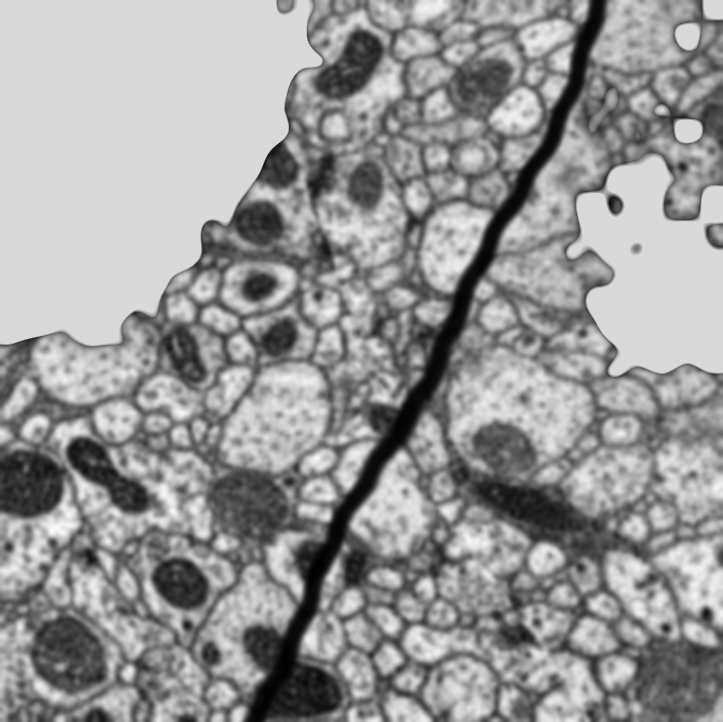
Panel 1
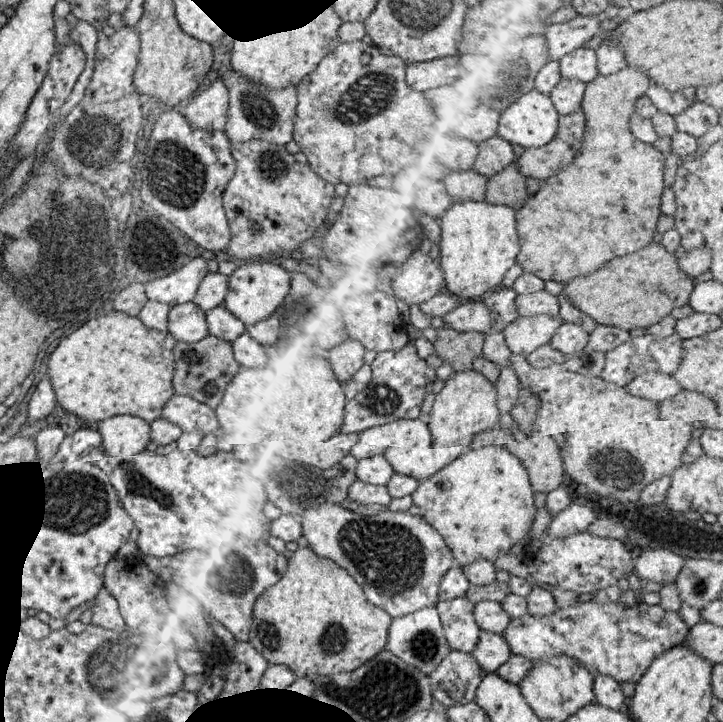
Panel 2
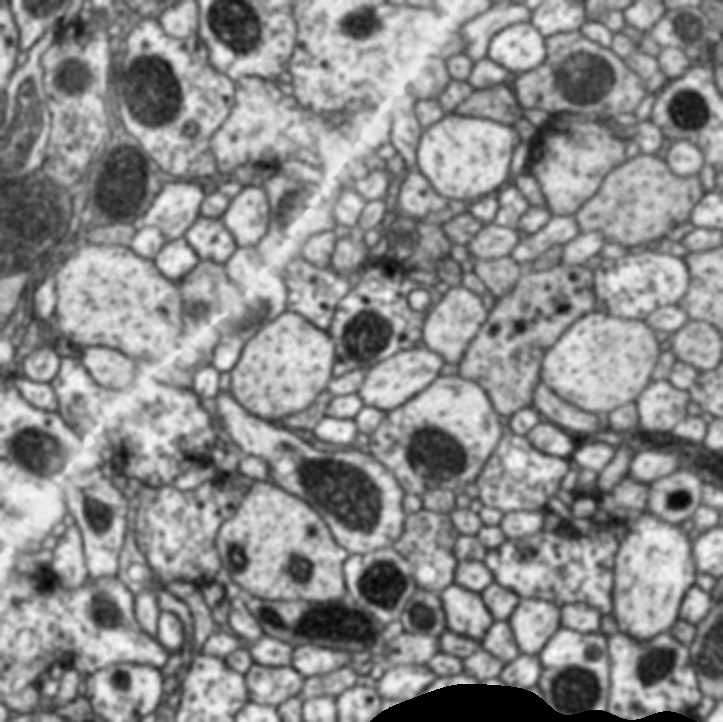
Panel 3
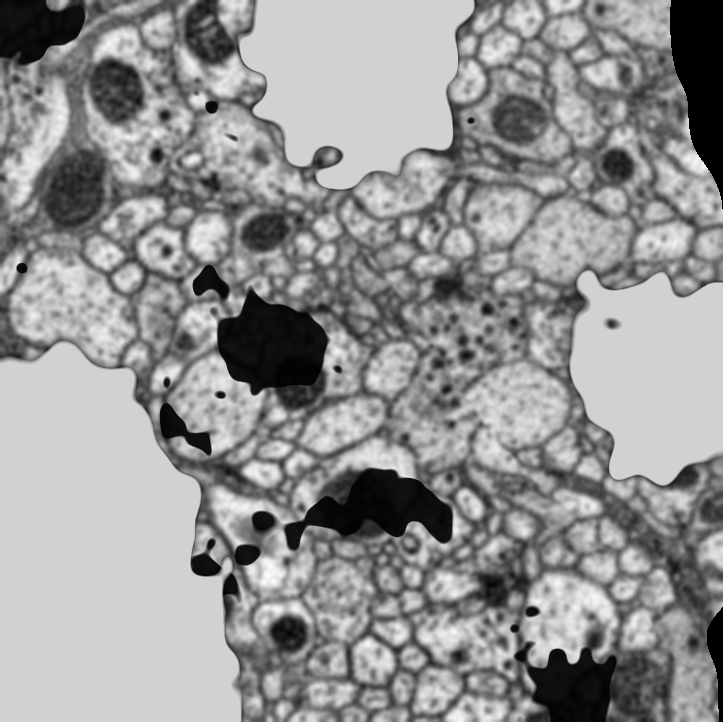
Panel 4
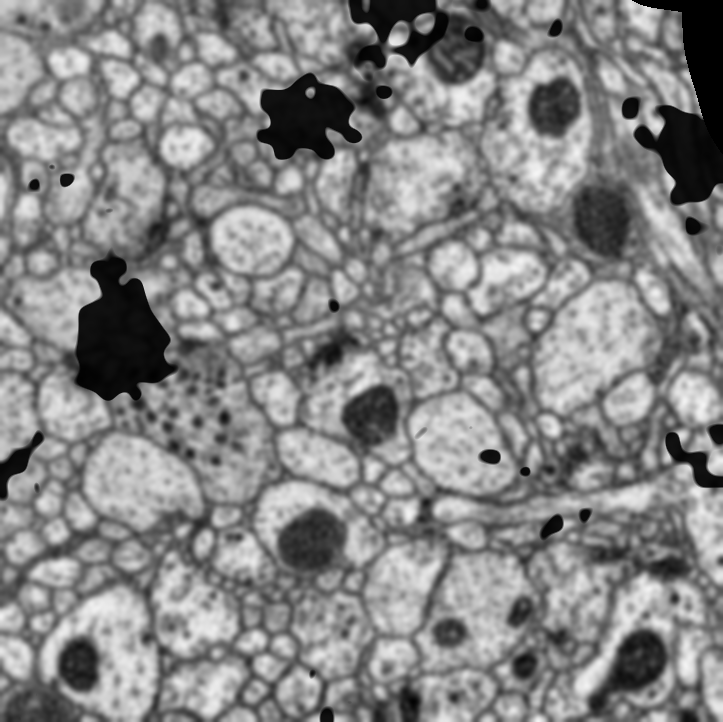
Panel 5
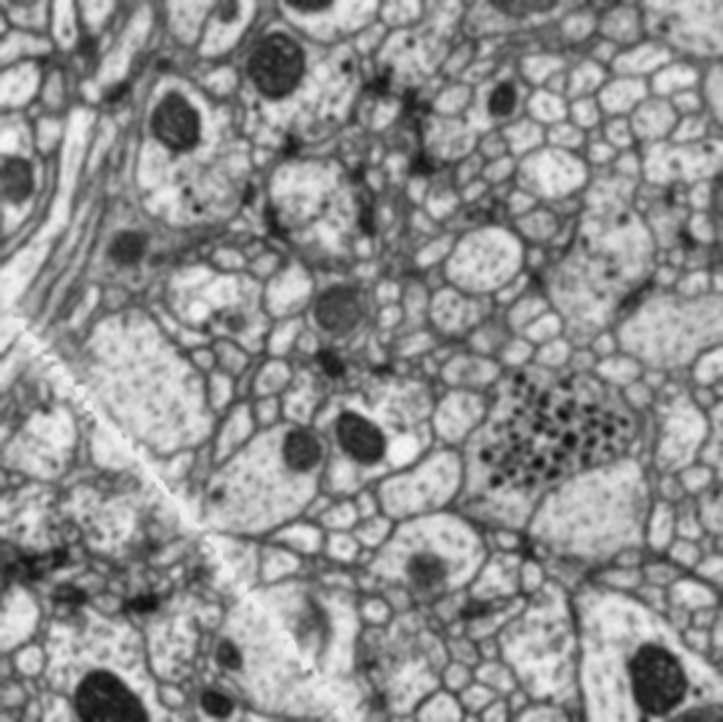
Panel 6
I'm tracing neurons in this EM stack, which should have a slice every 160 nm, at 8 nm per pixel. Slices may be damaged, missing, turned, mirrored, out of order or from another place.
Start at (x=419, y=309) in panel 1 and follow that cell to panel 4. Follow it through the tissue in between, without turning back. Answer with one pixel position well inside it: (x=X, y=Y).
(x=435, y=265)

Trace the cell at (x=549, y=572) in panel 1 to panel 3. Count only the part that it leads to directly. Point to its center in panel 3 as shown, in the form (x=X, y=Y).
(x=647, y=467)

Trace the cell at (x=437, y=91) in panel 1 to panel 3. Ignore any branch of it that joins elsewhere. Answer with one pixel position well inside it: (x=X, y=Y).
(x=479, y=34)

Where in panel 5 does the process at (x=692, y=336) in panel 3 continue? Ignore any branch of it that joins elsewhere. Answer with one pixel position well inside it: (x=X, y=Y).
(x=20, y=479)

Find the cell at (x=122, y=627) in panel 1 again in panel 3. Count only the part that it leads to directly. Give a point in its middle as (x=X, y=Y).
(x=99, y=511)

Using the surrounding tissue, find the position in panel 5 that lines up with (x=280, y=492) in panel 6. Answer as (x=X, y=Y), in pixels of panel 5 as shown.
(x=455, y=463)

